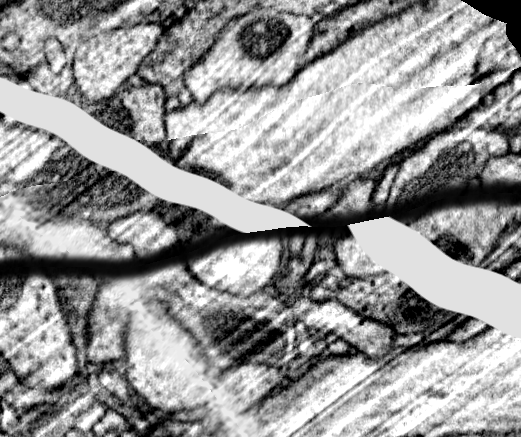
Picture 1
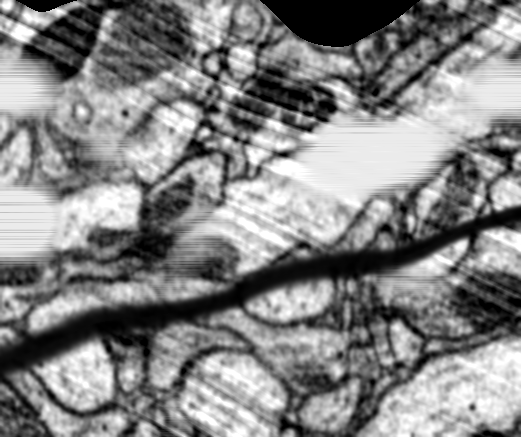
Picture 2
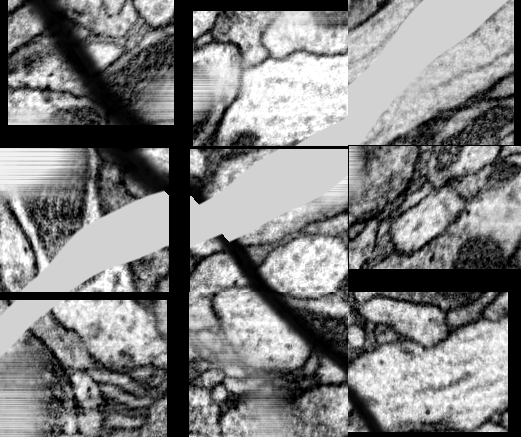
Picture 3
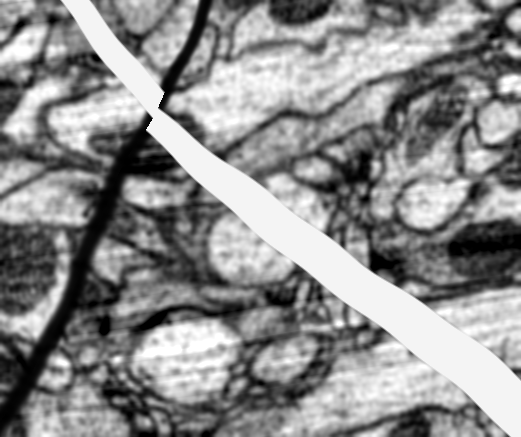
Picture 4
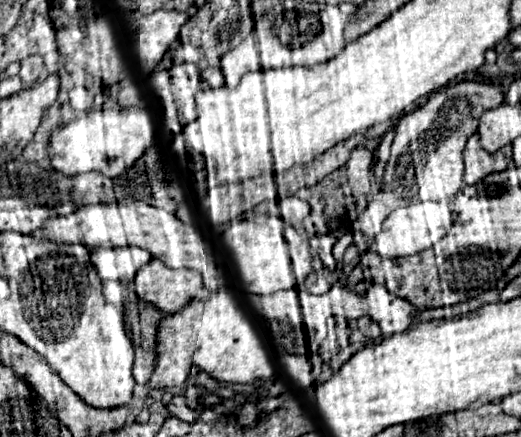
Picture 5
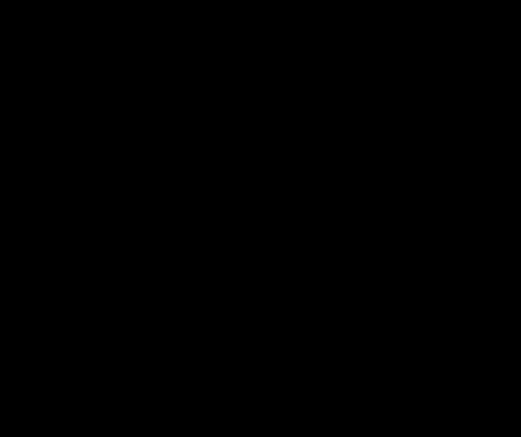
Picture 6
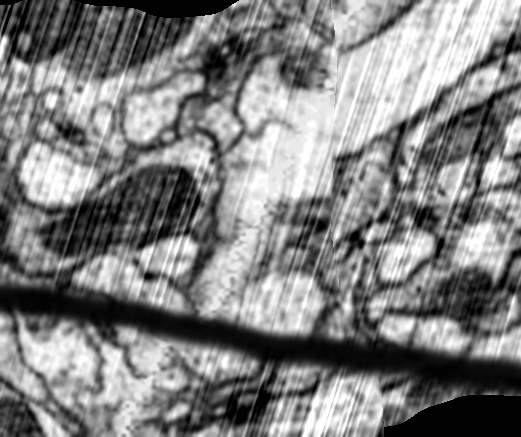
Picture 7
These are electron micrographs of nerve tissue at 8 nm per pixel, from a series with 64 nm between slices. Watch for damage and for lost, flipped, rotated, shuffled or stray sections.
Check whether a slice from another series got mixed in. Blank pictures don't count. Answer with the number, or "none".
none

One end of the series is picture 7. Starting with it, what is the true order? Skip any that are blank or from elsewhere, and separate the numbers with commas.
7, 3, 1, 5, 2, 4

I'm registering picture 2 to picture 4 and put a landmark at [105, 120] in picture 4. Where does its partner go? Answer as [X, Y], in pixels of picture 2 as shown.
[105, 218]

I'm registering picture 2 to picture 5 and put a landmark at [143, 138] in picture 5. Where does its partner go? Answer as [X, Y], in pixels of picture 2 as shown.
[122, 212]

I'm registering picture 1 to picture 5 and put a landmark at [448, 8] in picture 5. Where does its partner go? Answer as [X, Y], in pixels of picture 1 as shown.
[412, 48]

